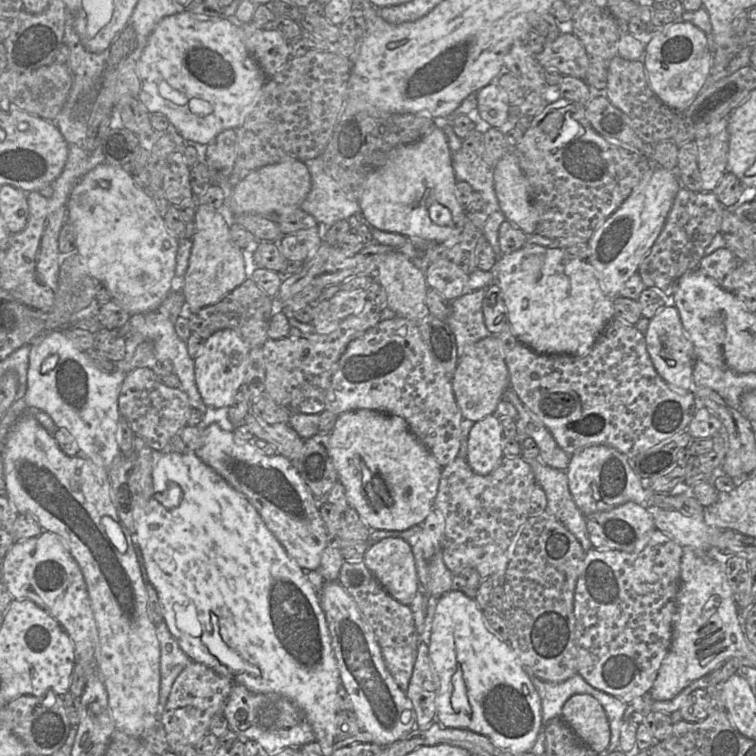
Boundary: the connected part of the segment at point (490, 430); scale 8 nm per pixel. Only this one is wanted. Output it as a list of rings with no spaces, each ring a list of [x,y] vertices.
[[[496,414],[474,422],[468,439],[467,462],[479,475],[488,475],[500,464],[504,441],[503,428]]]

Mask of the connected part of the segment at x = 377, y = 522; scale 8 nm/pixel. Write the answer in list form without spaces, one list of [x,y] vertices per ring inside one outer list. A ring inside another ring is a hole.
[[[357,409],[341,413],[330,431],[329,453],[353,507],[371,530],[403,531],[425,520],[434,508],[442,467],[412,433],[404,419],[380,411]]]

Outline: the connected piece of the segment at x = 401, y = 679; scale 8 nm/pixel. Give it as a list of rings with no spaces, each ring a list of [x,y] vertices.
[[[407,646],[383,647],[381,652],[385,665],[394,681],[402,691],[406,692],[417,657],[417,648]]]

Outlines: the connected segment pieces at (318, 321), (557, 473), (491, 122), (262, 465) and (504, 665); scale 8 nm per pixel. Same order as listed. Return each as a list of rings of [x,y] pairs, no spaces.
[[[338,291],[333,297],[312,307],[312,325],[317,334],[329,334],[347,317],[354,315],[367,300],[366,291]]]
[[[539,458],[525,459],[532,467],[537,485],[541,486],[547,496],[547,511],[556,516],[564,526],[578,539],[585,551],[593,548],[587,531],[586,516],[580,511],[573,500],[569,488],[568,476],[565,471],[544,464]]]
[[[492,82],[476,93],[477,114],[486,127],[497,129],[507,125],[511,105],[503,90]]]
[[[212,423],[204,428],[203,445],[195,453],[205,464],[215,470],[234,489],[248,499],[261,516],[267,528],[275,535],[288,555],[300,568],[313,571],[319,567],[328,541],[333,540],[335,536],[330,536],[327,533],[319,512],[318,500],[307,488],[290,459],[279,453],[266,455],[254,442],[239,441],[232,431],[225,431],[216,423]]]
[[[450,590],[436,600],[429,649],[439,679],[437,722],[484,735],[513,754],[531,752],[544,725],[540,696],[510,644],[487,626],[475,599]]]

